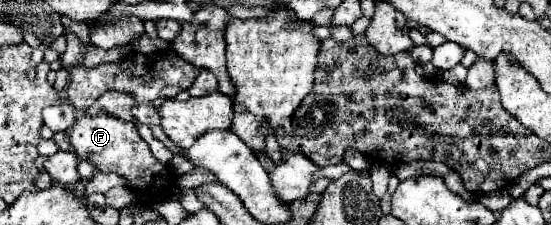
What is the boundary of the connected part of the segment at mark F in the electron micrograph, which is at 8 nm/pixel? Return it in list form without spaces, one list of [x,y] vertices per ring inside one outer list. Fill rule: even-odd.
[[[82,114],[78,118],[78,122],[68,130],[68,140],[74,148],[74,152],[78,154],[78,158],[88,160],[90,164],[94,164],[96,170],[100,172],[114,172],[122,178],[128,180],[128,188],[132,188],[132,192],[136,194],[136,204],[146,208],[154,202],[162,202],[172,198],[174,190],[178,188],[176,182],[176,172],[170,164],[162,164],[158,162],[152,152],[150,146],[140,138],[138,128],[132,122],[122,122],[114,116],[108,114],[98,114],[98,116],[88,116]]]

